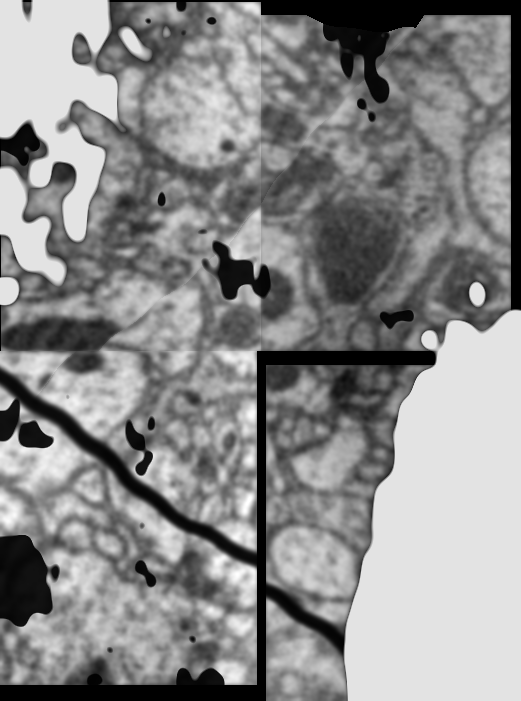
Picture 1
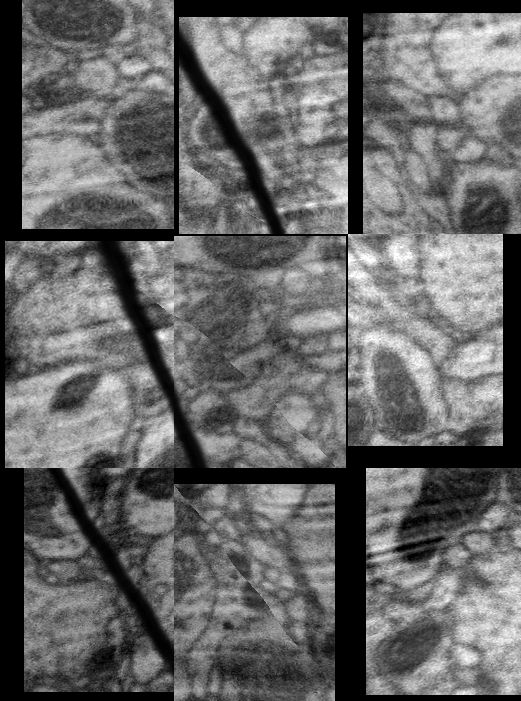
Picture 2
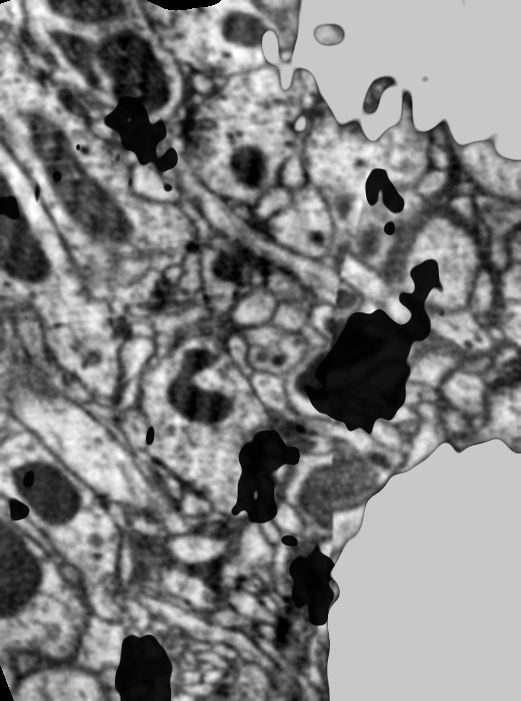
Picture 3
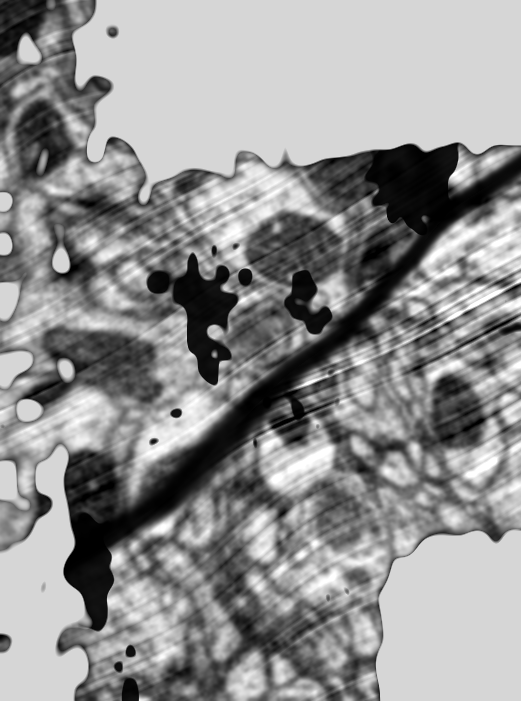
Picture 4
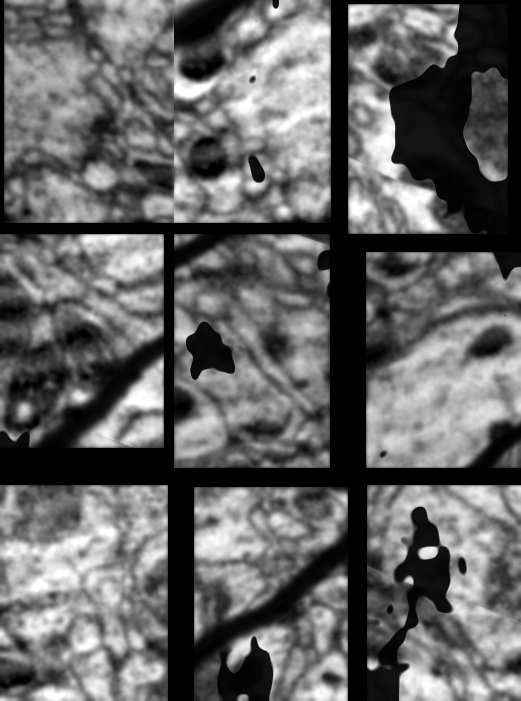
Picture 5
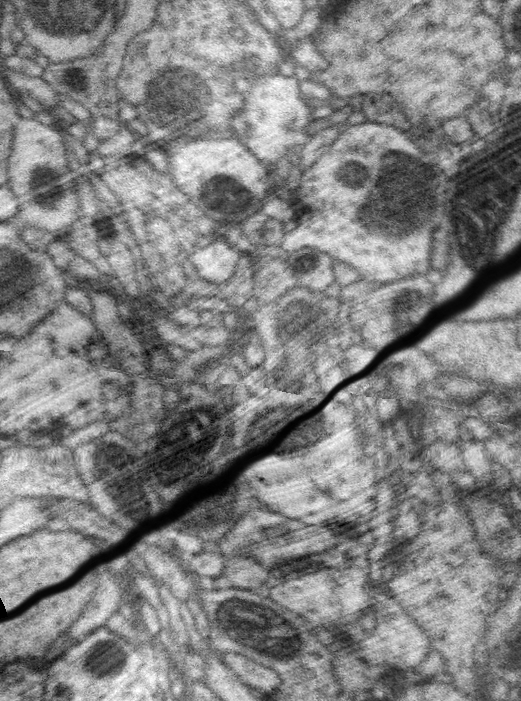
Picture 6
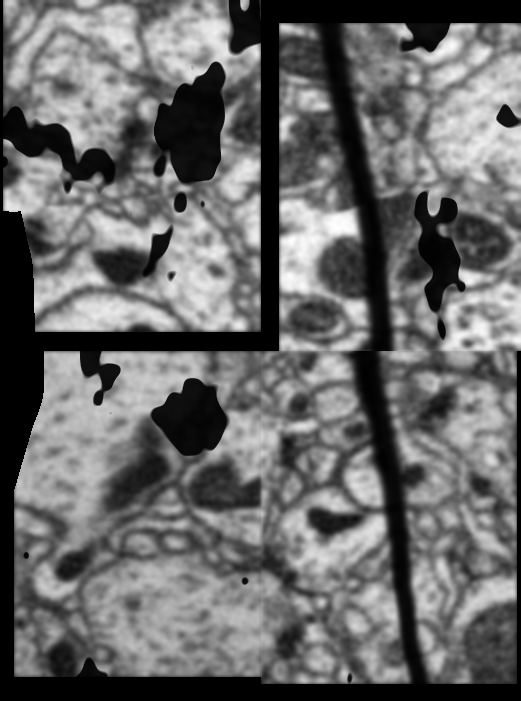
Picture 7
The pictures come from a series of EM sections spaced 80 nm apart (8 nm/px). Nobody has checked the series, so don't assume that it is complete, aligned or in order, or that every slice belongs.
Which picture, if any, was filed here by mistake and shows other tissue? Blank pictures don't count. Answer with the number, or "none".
3

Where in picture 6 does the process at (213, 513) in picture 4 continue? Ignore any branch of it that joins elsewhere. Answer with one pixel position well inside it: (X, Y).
(321, 140)

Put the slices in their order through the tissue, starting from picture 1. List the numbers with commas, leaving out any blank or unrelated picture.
1, 7, 5, 6, 2, 4

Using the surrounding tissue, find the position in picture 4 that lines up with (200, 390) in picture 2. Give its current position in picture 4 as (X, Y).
(243, 369)

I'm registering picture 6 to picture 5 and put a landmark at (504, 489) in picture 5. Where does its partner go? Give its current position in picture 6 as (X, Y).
(374, 620)

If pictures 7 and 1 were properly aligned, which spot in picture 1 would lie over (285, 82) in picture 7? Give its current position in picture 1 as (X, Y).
(259, 128)

